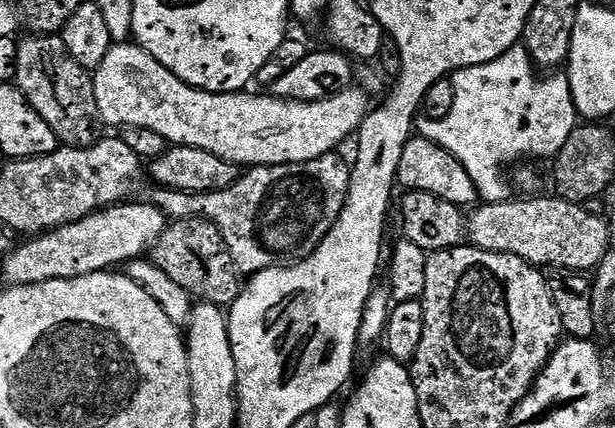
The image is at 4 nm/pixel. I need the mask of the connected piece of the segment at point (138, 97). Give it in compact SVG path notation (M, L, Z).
M118 41L110 48L108 57L93 72L94 92L99 116L116 126L150 128L166 138L167 144L208 149L220 157L237 163L243 168L271 167L300 161L316 161L316 157L331 154L346 138L357 132L372 110L372 102L358 85L351 85L347 91L336 93L327 99L291 99L273 93L253 95L253 90L202 91L184 82L172 73L152 53L139 47L134 41Z

